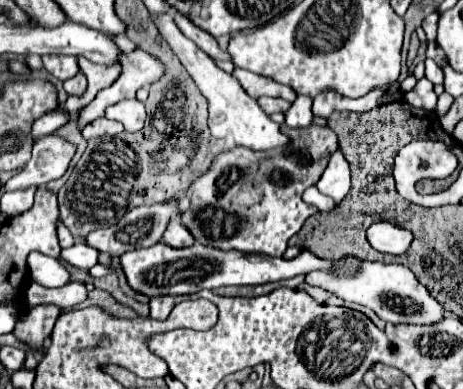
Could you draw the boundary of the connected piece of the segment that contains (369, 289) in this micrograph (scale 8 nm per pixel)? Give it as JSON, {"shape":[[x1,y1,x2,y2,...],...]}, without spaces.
{"shape":[[365,261,361,267,361,273,357,277,331,277,321,271,311,271,315,277,309,279,309,285,319,285,337,297,345,301,355,301,361,303,369,309,373,309,383,321,391,323,411,323,411,325,429,325,429,323,439,323,445,317,443,305,423,287,413,271,405,265,395,265,395,263,371,263]]}

